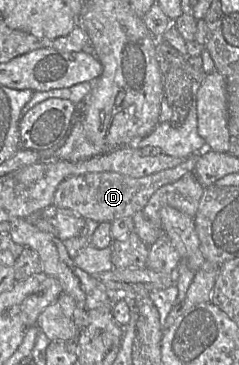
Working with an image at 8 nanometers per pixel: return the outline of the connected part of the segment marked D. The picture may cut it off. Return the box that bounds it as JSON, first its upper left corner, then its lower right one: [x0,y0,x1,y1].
[52,155,199,222]

